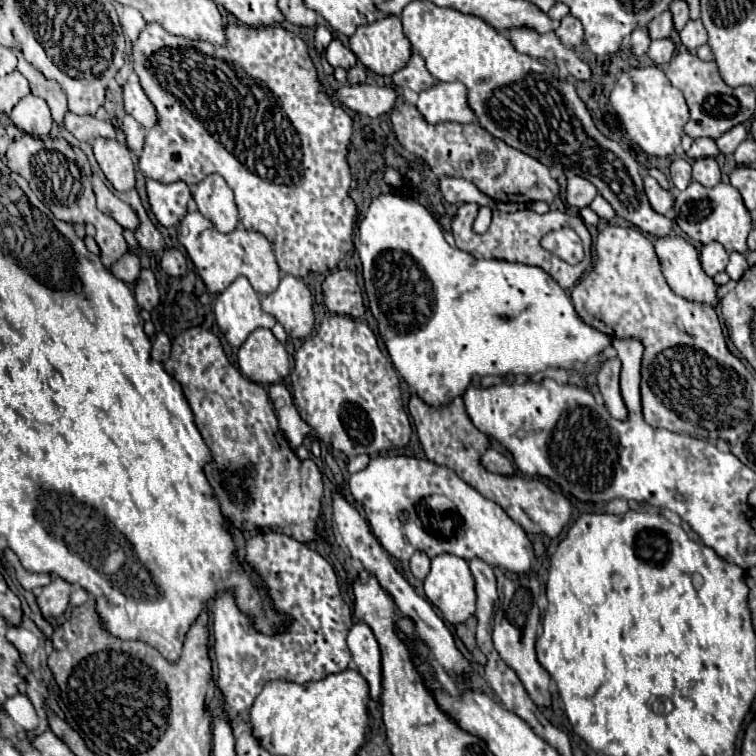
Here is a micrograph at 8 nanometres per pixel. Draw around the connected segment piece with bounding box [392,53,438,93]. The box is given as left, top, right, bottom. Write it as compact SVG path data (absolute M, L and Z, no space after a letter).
M412 53L410 63L408 63L404 69L396 71L396 73L392 75L392 79L394 79L394 83L396 83L398 87L402 87L402 89L408 87L408 89L412 89L412 91L416 91L416 93L426 91L426 87L432 87L434 83L438 83L438 81L430 75L430 71L426 71L426 63L424 63L424 59L422 59L418 53Z

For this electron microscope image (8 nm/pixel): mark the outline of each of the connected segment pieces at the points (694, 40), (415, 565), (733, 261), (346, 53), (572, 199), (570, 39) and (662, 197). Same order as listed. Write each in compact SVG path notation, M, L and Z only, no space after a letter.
M696 19L696 21L688 21L684 25L684 29L680 31L680 39L682 43L694 53L694 49L698 49L700 45L704 45L708 39L706 39L706 29L702 27L702 21Z
M416 551L410 559L410 569L416 579L426 579L426 575L430 573L430 557L424 551Z
M730 253L730 263L728 263L728 267L726 267L726 273L730 275L730 279L738 281L748 267L750 267L750 265L748 265L748 261L746 261L744 255L740 255L740 253Z
M332 39L330 45L326 47L326 59L332 67L344 67L350 69L358 63L358 59L354 59L354 53L350 51L350 47L346 47L340 39Z
M578 175L568 179L568 187L566 187L566 203L568 205L578 207L578 209L588 207L596 195L598 195L598 191L588 179L578 177Z
M570 13L560 21L560 27L556 29L556 35L568 47L576 47L584 41L582 23L578 23L578 19L574 19L574 15L570 15Z
M644 175L644 189L654 211L668 213L674 207L674 195L668 189L662 189L654 177Z

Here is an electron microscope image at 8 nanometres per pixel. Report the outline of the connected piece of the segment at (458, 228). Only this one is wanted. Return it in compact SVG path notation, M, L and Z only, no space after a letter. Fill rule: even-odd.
M524 209L524 211L516 211L516 213L502 213L502 211L494 211L492 213L492 223L490 229L484 235L476 235L470 231L470 225L464 223L464 211L458 211L454 221L452 221L452 235L456 239L456 247L474 255L474 257L482 257L482 259L502 259L502 261L510 261L510 263L524 263L524 265L534 265L544 269L554 281L558 281L558 285L562 289L572 289L576 285L576 281L582 277L582 273L588 269L590 265L590 231L586 229L584 221L578 215L568 215L562 213L558 209L548 211L544 215L532 211L532 209ZM562 227L570 227L574 229L584 243L584 261L578 265L570 265L566 261L562 261L560 257L548 253L540 243L538 243L538 235L546 235L552 229L562 229Z

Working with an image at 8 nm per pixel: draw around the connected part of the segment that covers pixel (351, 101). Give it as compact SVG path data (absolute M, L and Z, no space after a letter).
M346 85L340 87L336 95L348 109L368 117L390 113L398 99L398 91L394 87L378 85Z

